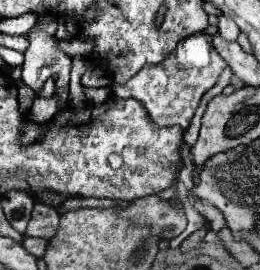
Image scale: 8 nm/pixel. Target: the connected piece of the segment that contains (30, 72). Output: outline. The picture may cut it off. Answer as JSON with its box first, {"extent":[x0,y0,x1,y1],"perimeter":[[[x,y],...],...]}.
{"extent":[22,33,72,91],"perimeter":[[[34,33],[28,37],[30,47],[24,53],[22,83],[38,91],[48,77],[58,73],[58,63],[72,63],[72,59],[56,47],[56,39],[46,33]]]}

